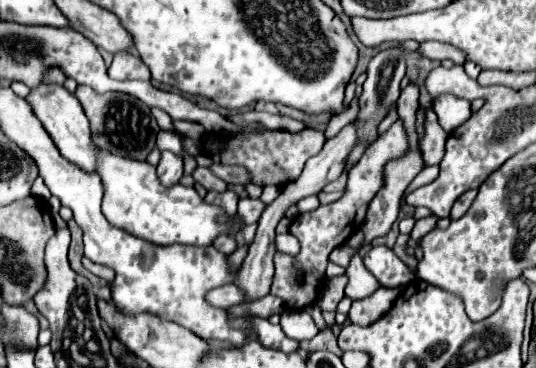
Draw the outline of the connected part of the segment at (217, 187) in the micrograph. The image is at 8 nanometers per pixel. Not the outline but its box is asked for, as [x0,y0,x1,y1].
[194,167,228,193]

